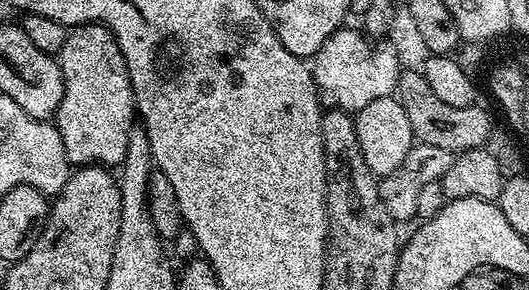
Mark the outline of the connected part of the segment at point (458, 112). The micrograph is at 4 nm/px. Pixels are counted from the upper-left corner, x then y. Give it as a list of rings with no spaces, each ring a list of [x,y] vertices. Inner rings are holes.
[[[417,68],[399,72],[398,102],[404,107],[404,115],[408,115],[408,123],[412,126],[415,142],[432,143],[436,147],[444,147],[444,151],[455,155],[469,149],[480,149],[487,144],[490,137],[490,117],[478,103],[468,107],[451,107],[443,103],[428,87],[428,79]]]

